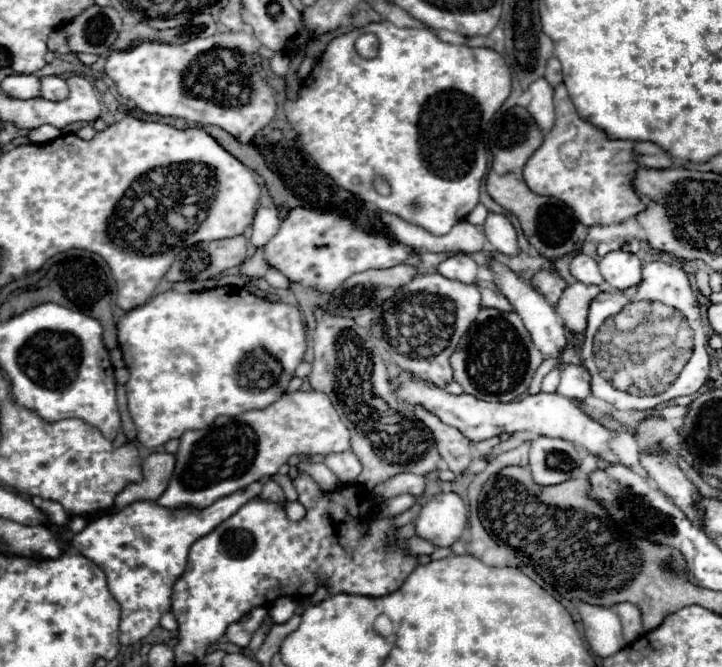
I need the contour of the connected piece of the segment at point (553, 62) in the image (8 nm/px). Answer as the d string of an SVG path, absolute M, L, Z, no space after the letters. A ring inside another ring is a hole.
M550 59L550 61L548 61L548 69L546 69L544 79L546 79L552 87L556 87L556 85L562 83L562 69L560 69L560 61L558 61L558 59Z

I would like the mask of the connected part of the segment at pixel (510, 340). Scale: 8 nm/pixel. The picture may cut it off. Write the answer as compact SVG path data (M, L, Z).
M480 309L474 325L460 339L456 351L450 357L454 371L454 381L464 387L464 393L480 397L482 401L500 401L510 403L520 399L536 369L544 361L544 355L538 353L532 343L530 333L522 325L516 313L502 313L496 309Z

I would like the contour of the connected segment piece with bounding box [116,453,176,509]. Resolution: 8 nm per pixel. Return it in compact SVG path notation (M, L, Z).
M152 453L144 459L144 479L136 485L128 485L116 497L116 509L130 505L132 501L156 501L168 487L174 471L174 455L170 453Z

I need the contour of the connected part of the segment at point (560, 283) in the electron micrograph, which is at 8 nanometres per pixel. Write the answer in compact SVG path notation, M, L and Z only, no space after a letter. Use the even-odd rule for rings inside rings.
M538 271L532 279L530 285L538 289L548 303L558 303L562 291L566 289L566 281L558 275L558 271Z

